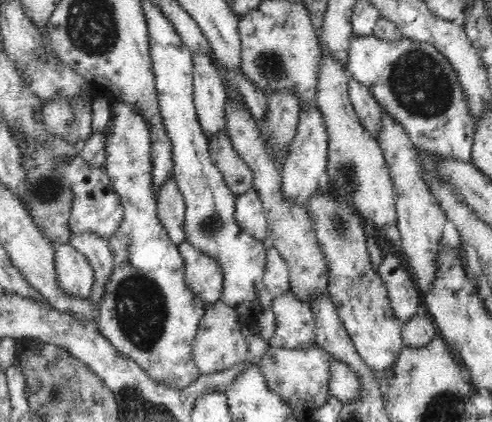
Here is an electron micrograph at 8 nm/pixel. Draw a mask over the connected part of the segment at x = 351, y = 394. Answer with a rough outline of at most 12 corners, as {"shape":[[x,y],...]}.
{"shape":[[344,362],[330,365],[329,393],[342,404],[360,394],[360,377]]}

